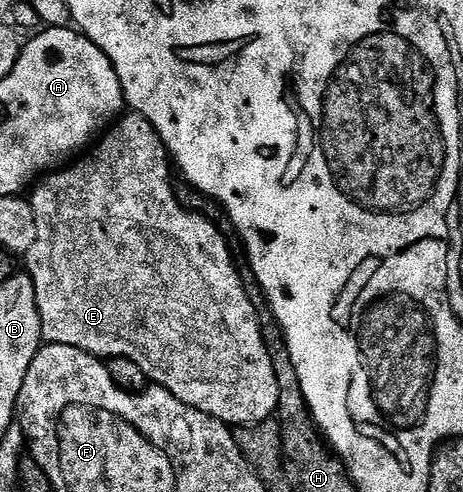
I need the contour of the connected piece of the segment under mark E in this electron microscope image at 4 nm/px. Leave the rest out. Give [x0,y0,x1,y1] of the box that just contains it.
[24,115,280,426]

